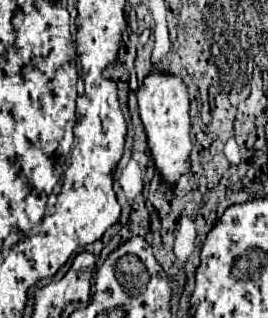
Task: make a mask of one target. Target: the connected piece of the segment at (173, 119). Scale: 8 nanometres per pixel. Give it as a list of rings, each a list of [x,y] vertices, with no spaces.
[[[152,73],[144,79],[144,85],[138,91],[138,111],[146,131],[148,147],[156,165],[156,171],[162,177],[162,183],[174,187],[178,179],[190,169],[190,115],[188,115],[188,91],[180,77],[168,73]]]

